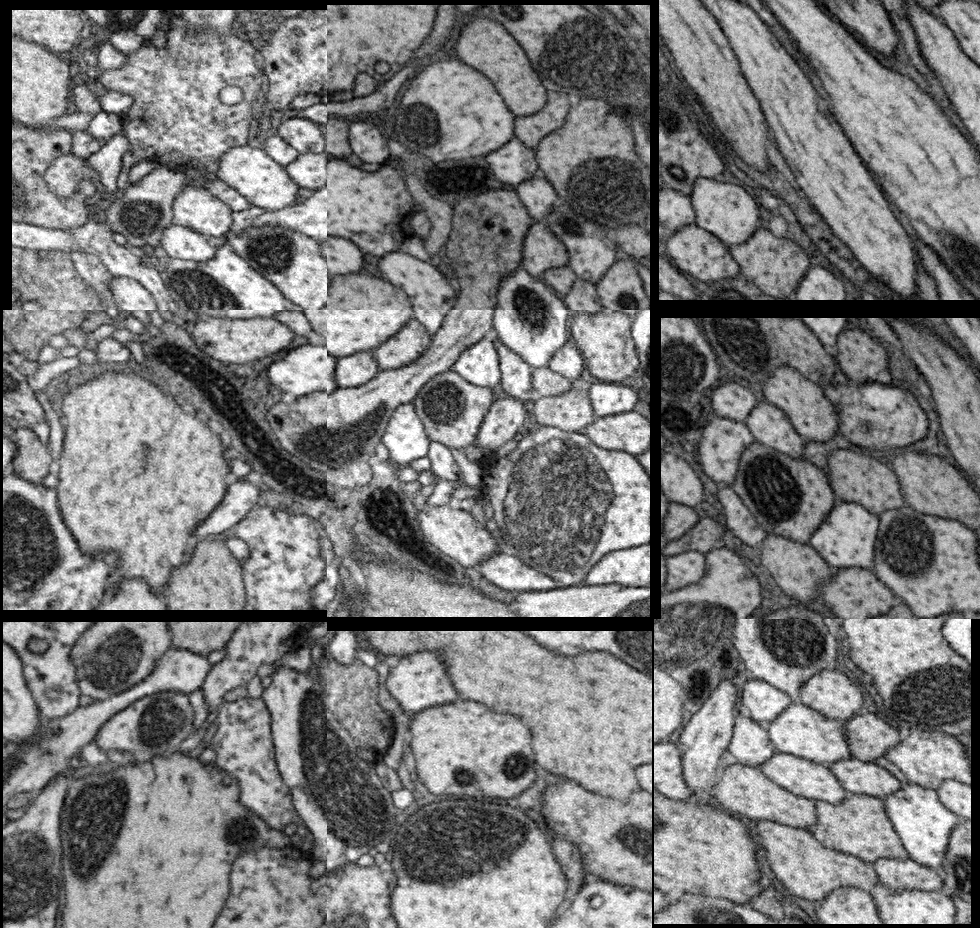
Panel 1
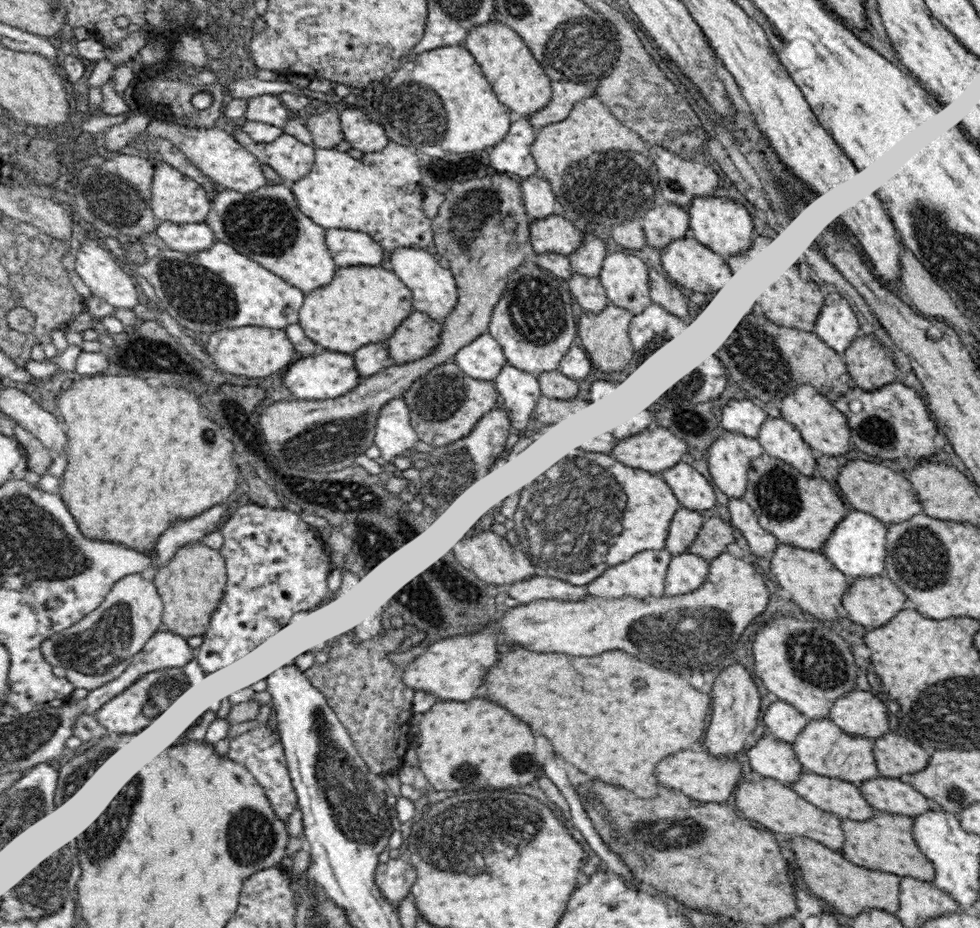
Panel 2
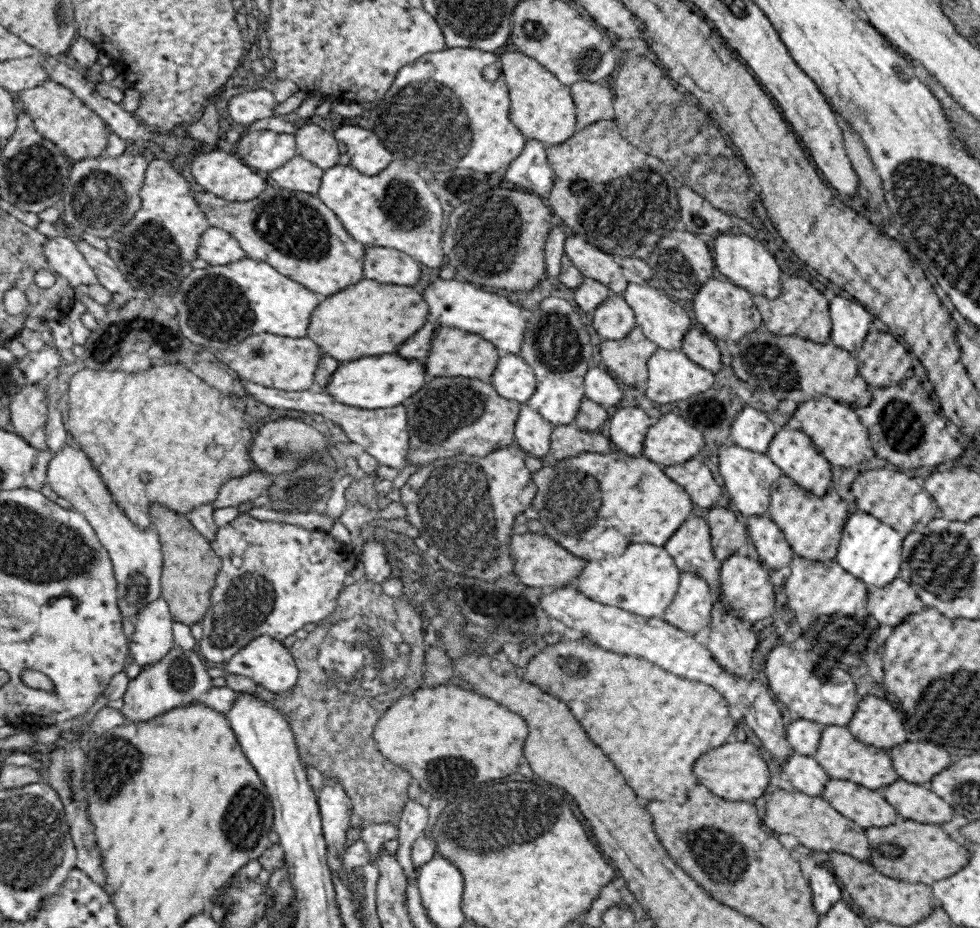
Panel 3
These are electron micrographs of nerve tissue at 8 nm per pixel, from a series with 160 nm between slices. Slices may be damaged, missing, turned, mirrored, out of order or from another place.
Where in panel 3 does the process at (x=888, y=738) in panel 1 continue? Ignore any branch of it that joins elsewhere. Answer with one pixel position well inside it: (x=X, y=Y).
(x=917, y=762)

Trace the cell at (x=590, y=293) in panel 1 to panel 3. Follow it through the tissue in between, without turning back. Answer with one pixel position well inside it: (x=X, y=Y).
(x=613, y=320)

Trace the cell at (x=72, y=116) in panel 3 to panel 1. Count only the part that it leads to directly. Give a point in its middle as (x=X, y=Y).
(x=29, y=81)

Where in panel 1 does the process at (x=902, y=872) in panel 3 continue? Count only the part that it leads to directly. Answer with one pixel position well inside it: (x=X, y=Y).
(x=859, y=825)

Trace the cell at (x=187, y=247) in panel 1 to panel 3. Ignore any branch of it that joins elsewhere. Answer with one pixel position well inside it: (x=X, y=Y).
(x=218, y=247)

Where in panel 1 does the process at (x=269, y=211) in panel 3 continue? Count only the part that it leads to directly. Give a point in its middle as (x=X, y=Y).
(x=295, y=261)

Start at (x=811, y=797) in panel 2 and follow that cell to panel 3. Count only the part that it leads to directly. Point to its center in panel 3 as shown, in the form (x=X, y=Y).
(x=863, y=806)

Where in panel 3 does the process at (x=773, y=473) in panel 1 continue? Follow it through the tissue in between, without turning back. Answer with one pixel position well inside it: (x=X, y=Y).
(x=814, y=526)

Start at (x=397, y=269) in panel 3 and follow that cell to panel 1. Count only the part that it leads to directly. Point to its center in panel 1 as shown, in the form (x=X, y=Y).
(x=340, y=256)

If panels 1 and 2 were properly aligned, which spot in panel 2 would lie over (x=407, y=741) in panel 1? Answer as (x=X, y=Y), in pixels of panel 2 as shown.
(x=415, y=738)

